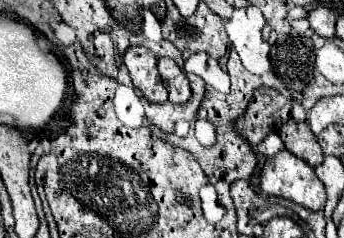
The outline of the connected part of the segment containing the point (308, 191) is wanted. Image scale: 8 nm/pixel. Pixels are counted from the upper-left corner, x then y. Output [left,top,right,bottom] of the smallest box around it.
[261,150,325,210]

